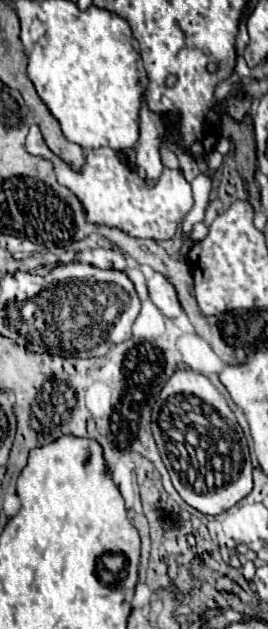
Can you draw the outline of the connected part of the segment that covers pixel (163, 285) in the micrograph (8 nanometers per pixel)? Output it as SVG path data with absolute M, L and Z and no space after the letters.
M153 273L149 279L149 299L161 309L161 313L167 318L179 317L183 313L183 308L179 305L177 293L169 281L161 273Z

